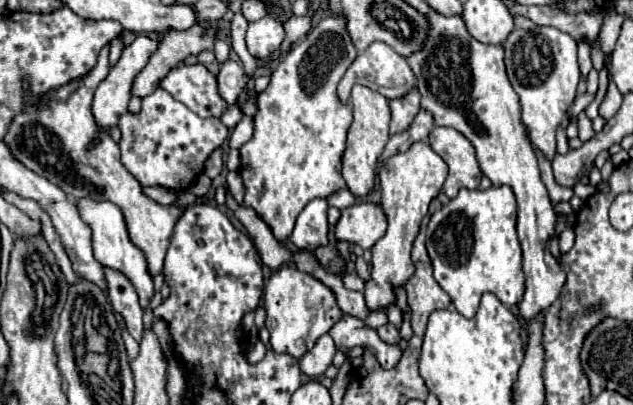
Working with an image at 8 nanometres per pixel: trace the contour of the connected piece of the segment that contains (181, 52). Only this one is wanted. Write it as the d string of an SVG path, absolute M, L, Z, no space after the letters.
M199 24L191 26L185 32L171 30L159 44L159 48L153 52L151 60L139 72L135 78L135 84L131 86L131 96L145 98L151 92L155 92L157 84L161 78L179 62L183 62L189 54L199 54L203 50L213 50L215 42L215 30L213 28L203 28Z

